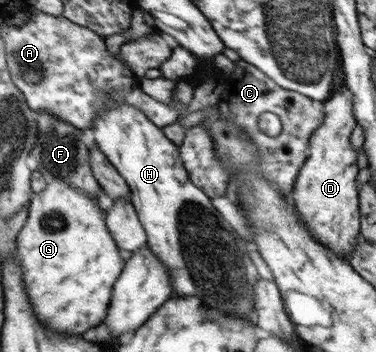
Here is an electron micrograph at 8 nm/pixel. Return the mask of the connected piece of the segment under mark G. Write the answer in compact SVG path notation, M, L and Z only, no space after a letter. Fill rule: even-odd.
M48 176L43 191L34 193L28 218L16 239L16 258L24 268L24 282L32 308L37 310L44 328L66 334L83 334L105 320L111 304L116 280L120 279L126 261L107 224L107 212L101 210L97 198L88 196L68 184L63 177Z

